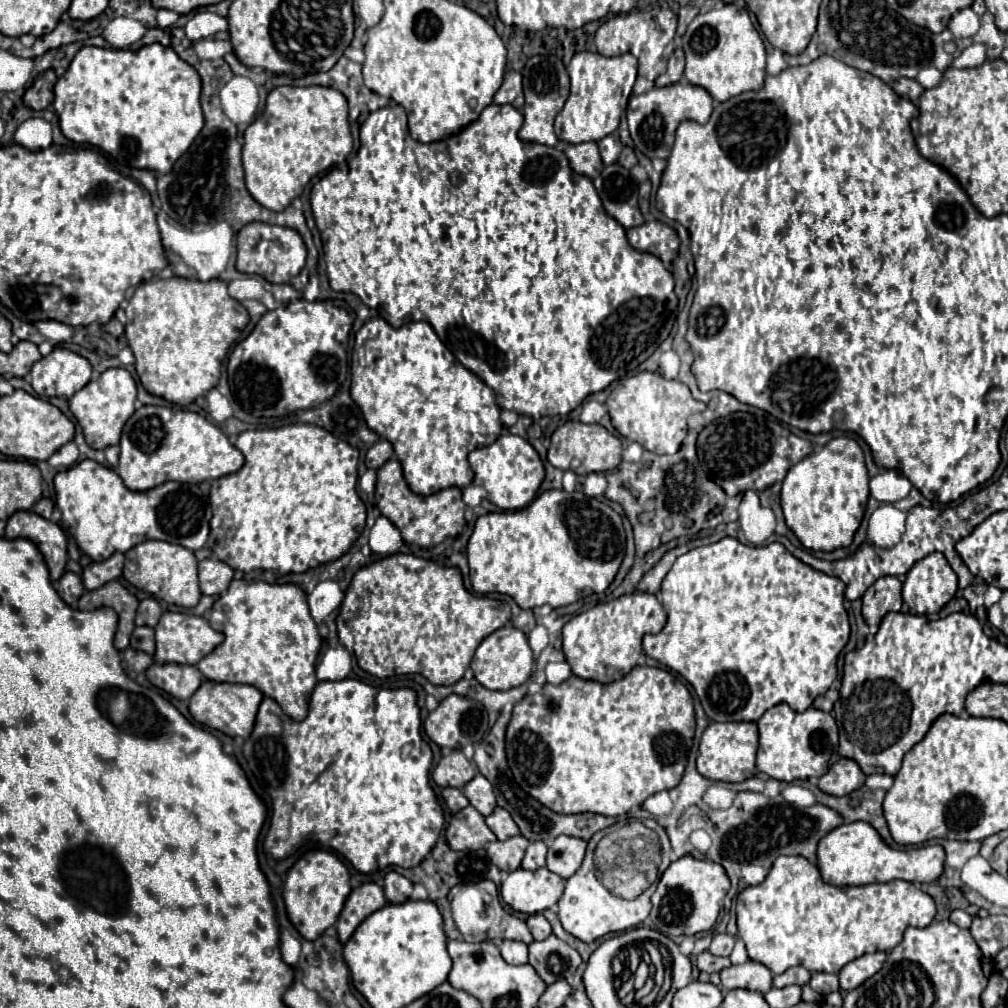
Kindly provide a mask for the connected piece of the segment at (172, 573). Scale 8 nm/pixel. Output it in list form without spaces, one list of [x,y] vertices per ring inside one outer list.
[[[144,541],[126,551],[124,579],[156,599],[180,607],[194,607],[202,595],[198,587],[198,561],[194,553],[182,545],[172,545],[166,541]]]

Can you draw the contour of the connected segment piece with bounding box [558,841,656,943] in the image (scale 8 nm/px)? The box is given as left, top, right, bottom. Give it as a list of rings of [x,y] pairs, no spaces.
[[[594,841],[590,843],[586,851],[582,867],[566,881],[566,889],[558,901],[558,907],[560,907],[558,917],[562,921],[562,927],[584,943],[592,943],[598,937],[604,937],[608,933],[620,933],[620,931],[628,931],[642,925],[642,921],[650,915],[650,895],[654,893],[654,887],[656,887],[656,883],[652,883],[636,899],[616,897],[598,881],[592,855],[594,855]]]

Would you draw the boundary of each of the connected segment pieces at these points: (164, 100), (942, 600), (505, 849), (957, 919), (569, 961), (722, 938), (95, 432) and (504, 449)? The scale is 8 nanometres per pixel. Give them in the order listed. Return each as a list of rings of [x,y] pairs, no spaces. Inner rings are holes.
[[[160,43],[144,45],[138,51],[82,47],[72,59],[68,71],[58,79],[52,105],[60,119],[60,129],[70,141],[100,147],[116,161],[132,165],[134,169],[168,173],[204,127],[200,89],[200,75],[192,65],[182,61],[172,47]]]
[[[930,553],[908,573],[902,589],[904,601],[916,615],[938,613],[958,591],[958,577],[942,553]]]
[[[522,835],[516,837],[508,837],[508,841],[492,841],[486,845],[488,857],[492,859],[492,863],[502,869],[502,871],[514,871],[520,867],[522,857],[526,853],[528,847],[528,839]]]
[[[956,909],[956,911],[952,911],[952,913],[950,913],[950,921],[952,921],[952,923],[956,923],[958,927],[962,927],[962,929],[968,929],[968,927],[970,927],[970,923],[972,923],[972,917],[970,917],[966,911]]]
[[[550,935],[544,941],[532,941],[532,945],[528,947],[528,955],[530,965],[546,985],[558,981],[560,977],[572,975],[582,961],[578,951],[556,935]]]
[[[718,933],[714,935],[712,939],[712,945],[710,945],[710,953],[712,955],[724,955],[728,957],[734,949],[734,937],[730,937],[728,933]]]
[[[106,369],[100,377],[92,379],[80,393],[70,399],[70,411],[80,423],[84,437],[90,447],[106,449],[120,441],[120,433],[128,417],[134,413],[136,401],[136,381],[126,369]]]
[[[500,435],[492,445],[478,447],[468,455],[470,467],[474,471],[474,485],[480,485],[488,491],[488,501],[500,509],[522,509],[534,497],[544,479],[544,465],[536,449],[518,435]]]

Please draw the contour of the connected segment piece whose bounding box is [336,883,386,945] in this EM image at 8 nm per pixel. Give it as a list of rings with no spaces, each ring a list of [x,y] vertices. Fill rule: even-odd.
[[[362,883],[360,887],[356,887],[346,903],[344,903],[344,909],[338,917],[338,939],[340,943],[344,945],[350,935],[354,933],[354,929],[374,911],[382,909],[386,905],[386,899],[384,899],[384,891],[380,885],[376,883]]]

